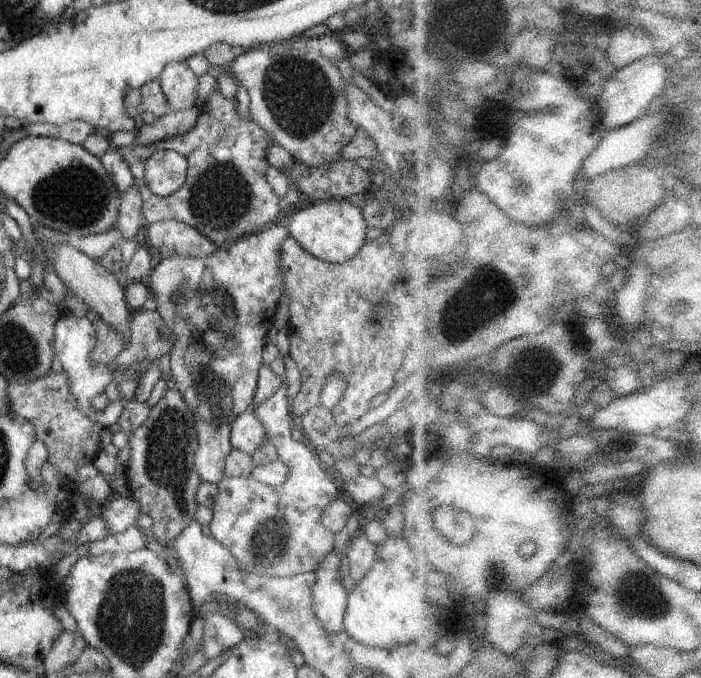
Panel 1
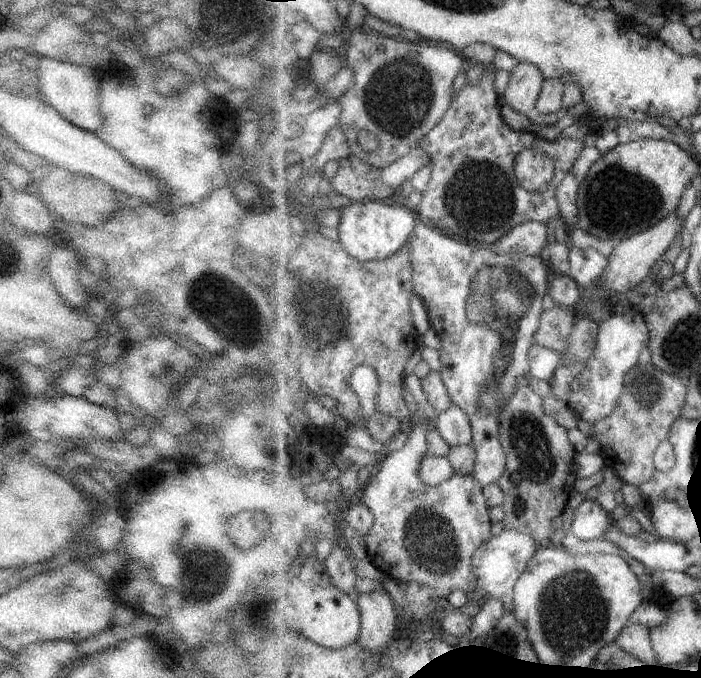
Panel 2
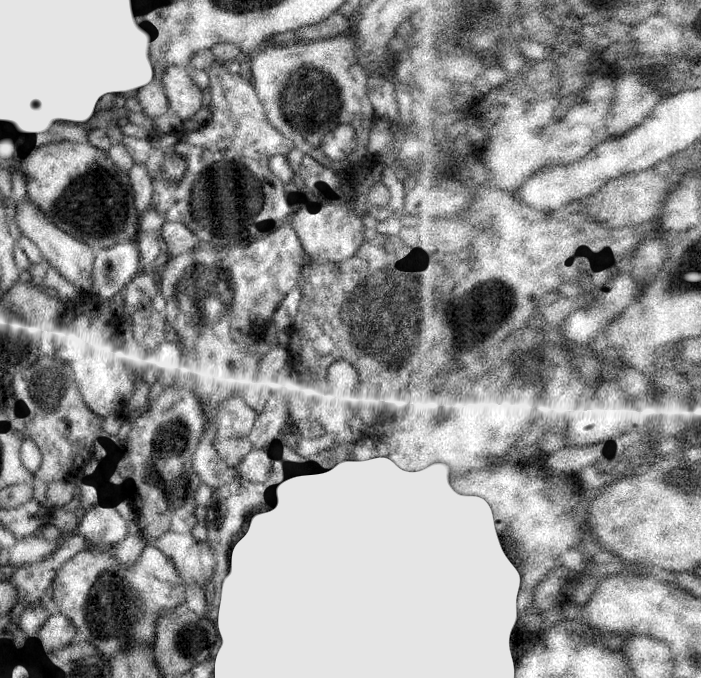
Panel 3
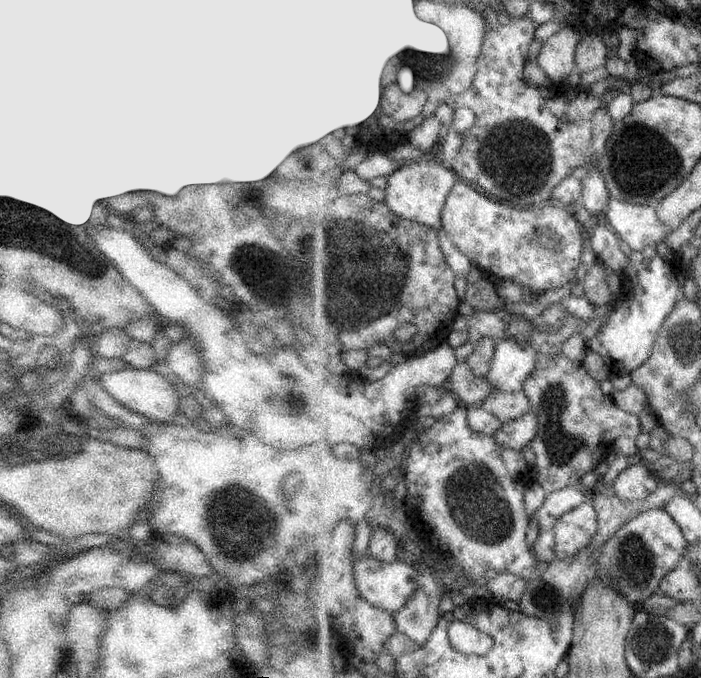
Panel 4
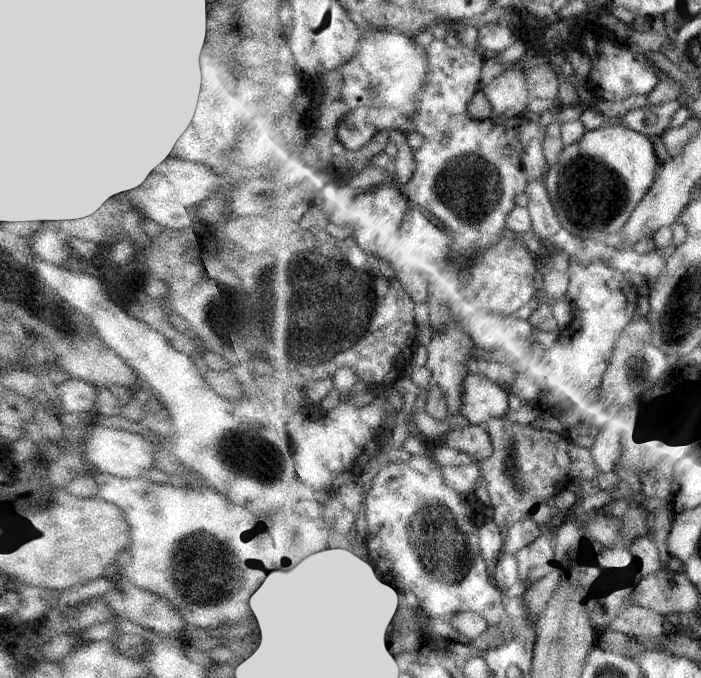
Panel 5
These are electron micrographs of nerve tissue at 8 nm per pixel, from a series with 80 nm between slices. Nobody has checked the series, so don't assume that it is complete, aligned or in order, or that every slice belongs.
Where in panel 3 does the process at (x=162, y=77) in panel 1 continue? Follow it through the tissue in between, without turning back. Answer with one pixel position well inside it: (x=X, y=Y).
(x=183, y=97)

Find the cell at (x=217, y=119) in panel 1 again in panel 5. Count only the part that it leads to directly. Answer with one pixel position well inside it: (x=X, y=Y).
(x=469, y=171)

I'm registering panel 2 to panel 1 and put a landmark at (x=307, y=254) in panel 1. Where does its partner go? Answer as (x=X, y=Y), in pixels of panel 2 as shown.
(x=393, y=254)

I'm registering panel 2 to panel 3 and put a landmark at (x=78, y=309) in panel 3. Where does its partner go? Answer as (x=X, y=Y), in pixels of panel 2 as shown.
(x=628, y=308)

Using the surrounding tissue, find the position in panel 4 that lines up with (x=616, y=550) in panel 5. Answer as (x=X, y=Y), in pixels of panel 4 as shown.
(x=657, y=512)

